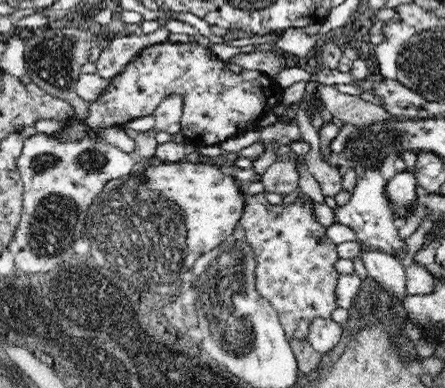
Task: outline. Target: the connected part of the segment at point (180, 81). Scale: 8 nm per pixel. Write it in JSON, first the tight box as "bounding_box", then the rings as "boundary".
{"bounding_box":[82,40,283,148],"boundary":[[[165,40],[158,44],[146,47],[132,59],[123,71],[116,75],[108,85],[108,88],[98,99],[89,102],[87,112],[82,123],[89,128],[107,128],[126,124],[137,117],[153,115],[154,110],[167,96],[182,96],[183,108],[181,115],[181,133],[186,143],[195,148],[221,145],[228,138],[235,138],[250,129],[261,118],[266,117],[278,104],[282,103],[283,89],[276,83],[272,76],[257,70],[244,69],[236,74],[224,65],[224,61],[217,58],[213,52],[196,43],[172,43]]]}

